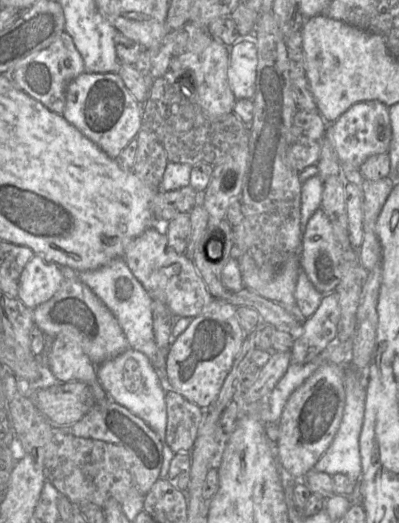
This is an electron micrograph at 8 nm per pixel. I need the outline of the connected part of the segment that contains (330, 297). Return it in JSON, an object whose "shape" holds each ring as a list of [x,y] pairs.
{"shape":[[[333,291],[325,294],[315,313],[302,321],[302,334],[294,339],[291,349],[291,363],[310,362],[337,338],[339,318],[340,307],[337,293]]]}

